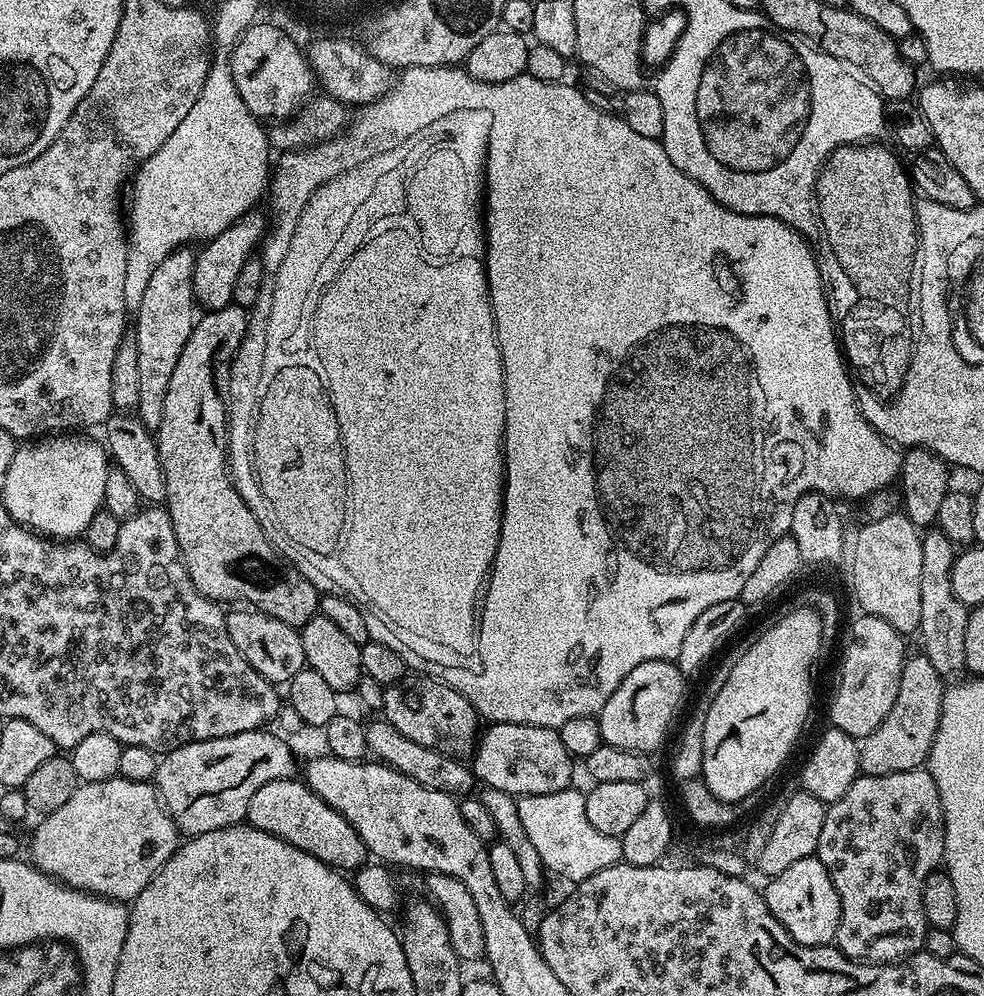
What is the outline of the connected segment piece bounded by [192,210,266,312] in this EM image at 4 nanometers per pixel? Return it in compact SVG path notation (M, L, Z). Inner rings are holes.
M253 210L246 213L238 223L230 225L222 234L207 241L204 249L196 252L196 265L192 281L194 282L194 296L196 303L201 309L213 312L222 310L226 305L232 303L234 294L234 281L238 279L238 273L242 266L246 266L248 260L253 259L255 250L266 236L266 216L260 210Z

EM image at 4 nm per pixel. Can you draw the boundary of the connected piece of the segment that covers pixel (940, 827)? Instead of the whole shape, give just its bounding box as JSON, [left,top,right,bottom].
[815,767,944,964]

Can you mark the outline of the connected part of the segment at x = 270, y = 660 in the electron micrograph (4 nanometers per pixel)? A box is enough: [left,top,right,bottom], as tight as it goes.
[224,606,306,685]

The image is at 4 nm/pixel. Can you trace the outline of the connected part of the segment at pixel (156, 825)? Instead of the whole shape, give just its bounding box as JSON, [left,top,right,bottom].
[32,775,182,902]

